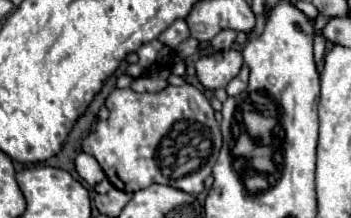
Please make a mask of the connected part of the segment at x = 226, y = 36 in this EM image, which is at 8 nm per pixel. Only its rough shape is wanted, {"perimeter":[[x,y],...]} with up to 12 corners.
{"perimeter":[[233,29],[219,31],[211,45],[217,51],[229,51],[235,45]]}

